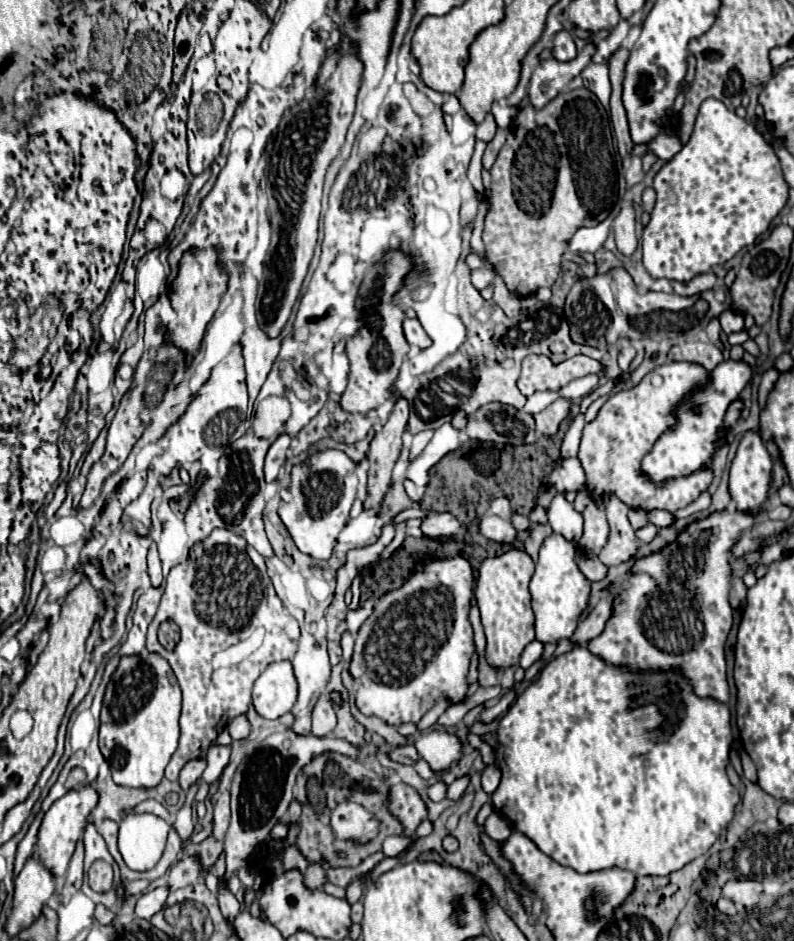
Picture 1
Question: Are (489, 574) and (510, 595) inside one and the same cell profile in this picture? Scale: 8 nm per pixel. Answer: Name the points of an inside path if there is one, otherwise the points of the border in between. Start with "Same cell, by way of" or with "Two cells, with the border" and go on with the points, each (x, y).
Same cell, by way of (501, 584)

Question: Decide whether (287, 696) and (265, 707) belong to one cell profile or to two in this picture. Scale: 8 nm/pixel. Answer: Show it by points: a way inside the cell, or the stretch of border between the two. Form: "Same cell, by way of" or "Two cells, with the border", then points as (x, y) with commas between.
Same cell, by way of (275, 708)

